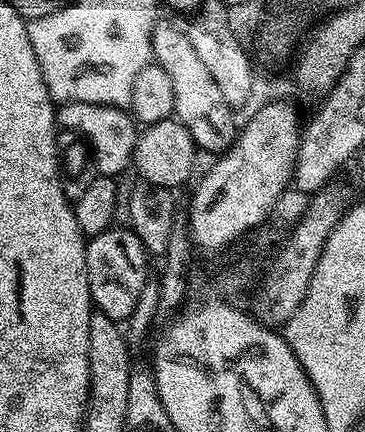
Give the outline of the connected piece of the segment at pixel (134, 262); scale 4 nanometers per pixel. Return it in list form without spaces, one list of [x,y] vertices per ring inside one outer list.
[[[113,226],[107,228],[102,234],[91,237],[86,244],[86,266],[88,267],[88,289],[92,295],[95,311],[106,314],[106,318],[117,322],[127,321],[131,316],[134,306],[138,306],[138,294],[142,294],[144,285],[149,283],[148,276],[149,253],[145,252],[142,242],[132,233],[127,226]]]

